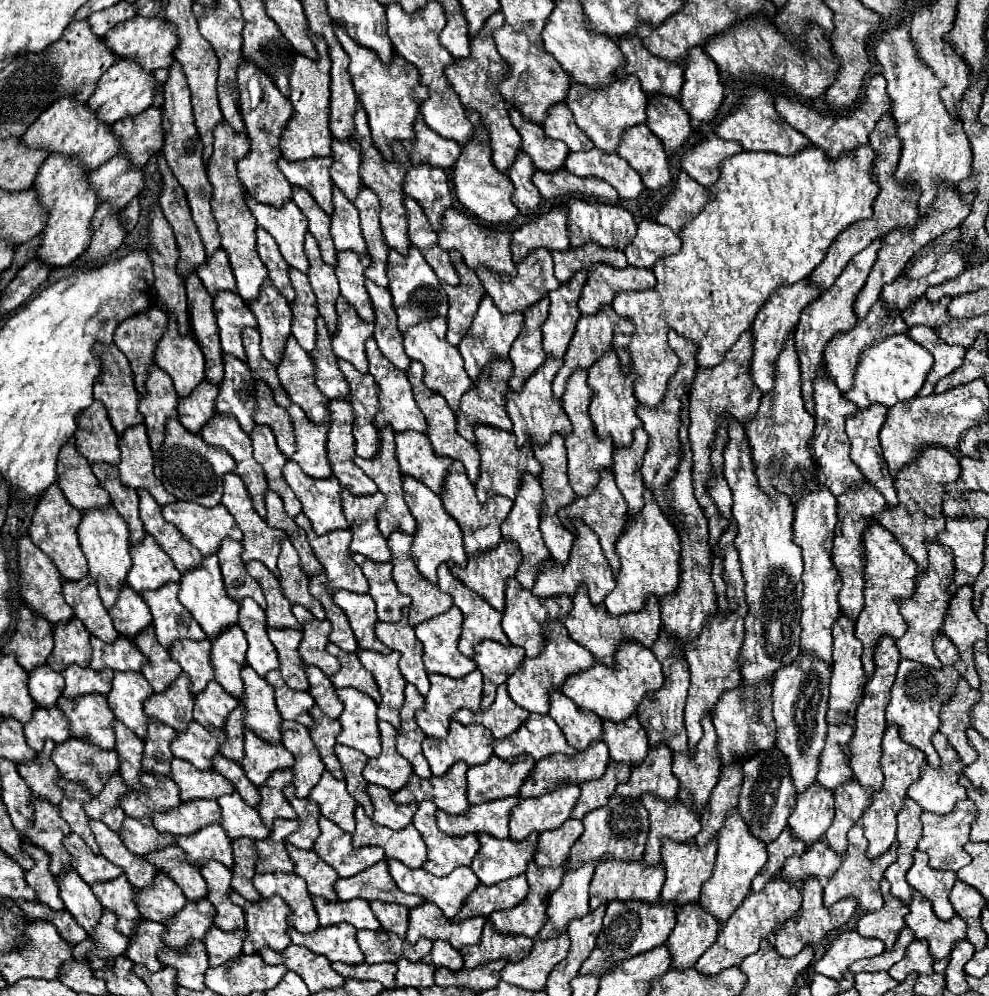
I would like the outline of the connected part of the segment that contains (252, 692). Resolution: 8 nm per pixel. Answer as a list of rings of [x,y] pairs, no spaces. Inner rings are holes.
[[[241,668],[241,680],[245,684],[241,704],[245,706],[245,728],[267,742],[281,742],[281,716],[275,708],[273,688],[253,672],[253,668]]]

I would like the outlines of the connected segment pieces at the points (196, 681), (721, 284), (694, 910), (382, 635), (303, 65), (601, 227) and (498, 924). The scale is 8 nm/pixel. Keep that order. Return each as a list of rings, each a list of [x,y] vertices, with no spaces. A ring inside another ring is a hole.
[[[179,640],[169,648],[173,660],[177,660],[183,672],[189,676],[191,692],[201,692],[209,680],[213,680],[213,666],[209,660],[209,640]]]
[[[811,144],[793,156],[779,156],[775,152],[739,152],[721,162],[719,180],[707,188],[715,200],[709,200],[703,210],[679,230],[681,250],[657,260],[657,266],[653,266],[657,278],[655,288],[619,292],[611,302],[619,316],[625,316],[635,324],[633,334],[625,336],[617,332],[613,342],[615,346],[619,346],[619,342],[629,346],[629,374],[635,376],[633,388],[637,402],[651,408],[659,406],[667,390],[667,380],[679,366],[677,354],[667,344],[669,330],[677,330],[699,346],[699,366],[711,368],[719,364],[737,338],[753,324],[759,308],[777,286],[791,286],[807,278],[825,258],[827,248],[841,230],[857,220],[873,216],[871,206],[879,192],[879,184],[873,182],[871,174],[875,158],[877,154],[871,144],[857,146],[855,152],[841,154],[841,158],[835,160],[831,160],[819,146]]]
[[[689,904],[689,908],[679,908],[677,924],[667,940],[669,952],[673,956],[673,966],[695,966],[701,954],[715,942],[717,930],[717,918],[701,912],[701,904]]]
[[[403,608],[403,616],[399,622],[387,624],[387,622],[377,622],[375,624],[375,636],[389,646],[391,650],[397,650],[401,654],[399,660],[399,670],[403,678],[411,684],[417,686],[417,690],[425,696],[429,692],[429,680],[427,672],[423,668],[423,648],[421,642],[417,640],[413,628],[407,622],[407,608]]]
[[[309,30],[309,38],[315,42],[319,52],[317,60],[309,60],[301,54],[295,56],[291,76],[289,76],[289,102],[293,104],[293,116],[287,122],[285,130],[281,132],[281,152],[287,160],[305,160],[311,156],[331,156],[331,130],[329,130],[329,98],[331,98],[331,60],[327,46],[323,44],[321,36]]]
[[[581,198],[567,200],[567,208],[569,208],[567,232],[569,232],[569,240],[571,240],[573,248],[585,244],[587,240],[593,240],[601,246],[623,250],[631,242],[631,238],[635,236],[635,220],[625,208],[611,206],[611,204],[605,204],[605,202],[581,200]]]
[[[529,862],[529,892],[525,900],[517,908],[509,908],[509,912],[493,912],[493,916],[489,916],[493,928],[501,934],[523,934],[533,938],[547,920],[547,898],[549,892],[559,888],[563,872],[563,868],[541,868]]]

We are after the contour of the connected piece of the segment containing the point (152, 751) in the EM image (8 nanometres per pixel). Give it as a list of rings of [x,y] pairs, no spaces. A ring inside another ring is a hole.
[[[149,718],[149,726],[147,726],[147,736],[143,740],[145,750],[143,750],[143,768],[147,772],[155,772],[155,774],[163,774],[169,776],[169,764],[173,760],[171,754],[171,740],[177,736],[177,732],[165,724],[161,724],[159,720]]]

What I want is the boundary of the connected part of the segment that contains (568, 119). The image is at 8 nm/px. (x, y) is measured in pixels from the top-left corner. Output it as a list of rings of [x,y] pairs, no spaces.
[[[557,104],[557,108],[553,108],[553,112],[549,112],[549,120],[545,120],[543,130],[549,138],[563,140],[571,152],[593,148],[593,142],[589,140],[589,136],[585,136],[585,132],[581,132],[581,128],[577,128],[567,104]]]

